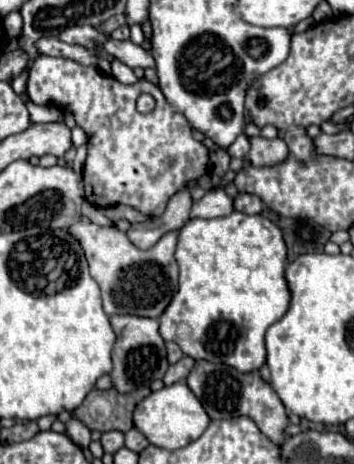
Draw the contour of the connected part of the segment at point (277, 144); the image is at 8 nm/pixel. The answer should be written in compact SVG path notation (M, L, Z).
M249 137L251 151L249 161L255 167L267 167L275 163L283 163L287 159L287 145L281 137L265 139L265 137Z

